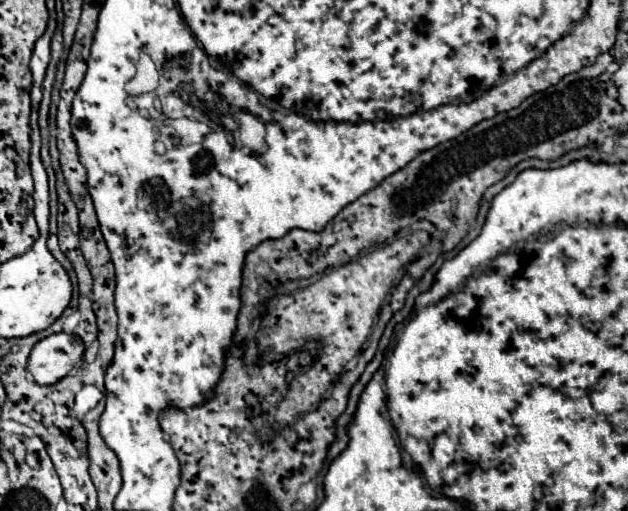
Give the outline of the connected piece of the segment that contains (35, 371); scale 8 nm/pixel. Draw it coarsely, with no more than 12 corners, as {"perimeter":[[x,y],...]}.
{"perimeter":[[77,335],[41,339],[27,361],[37,385],[53,385],[83,359]]}

